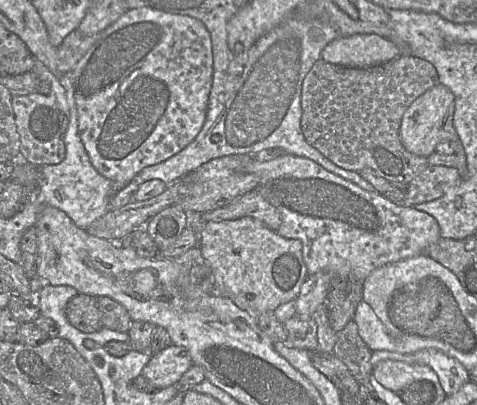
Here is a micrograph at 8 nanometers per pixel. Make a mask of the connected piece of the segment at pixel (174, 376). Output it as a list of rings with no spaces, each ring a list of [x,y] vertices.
[[[170,344],[151,356],[142,369],[141,375],[156,389],[163,389],[176,384],[192,365],[186,349]]]

